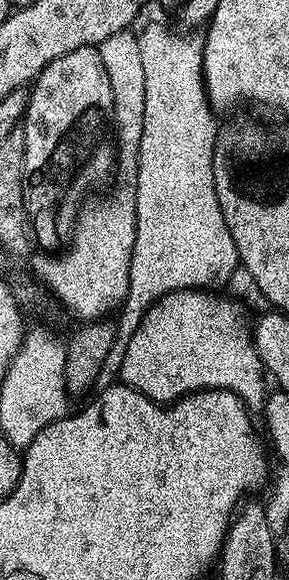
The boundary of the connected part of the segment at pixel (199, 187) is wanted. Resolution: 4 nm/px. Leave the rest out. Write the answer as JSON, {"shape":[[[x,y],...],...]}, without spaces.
{"shape":[[[150,25],[143,33],[137,34],[140,43],[140,60],[144,66],[144,135],[140,135],[140,143],[138,144],[138,173],[133,179],[134,198],[136,199],[136,227],[135,239],[130,261],[129,275],[129,291],[116,315],[115,329],[117,331],[116,339],[112,351],[108,351],[106,356],[106,364],[104,366],[107,374],[117,374],[121,367],[121,361],[124,359],[125,349],[134,335],[138,325],[140,325],[146,310],[153,303],[157,302],[162,296],[182,290],[182,289],[214,289],[216,285],[224,284],[239,268],[239,253],[236,251],[235,243],[232,241],[232,235],[228,229],[228,225],[224,223],[224,211],[218,202],[216,195],[216,183],[214,182],[214,143],[218,139],[220,125],[214,122],[216,117],[215,110],[210,107],[210,100],[206,97],[206,84],[204,83],[204,75],[202,68],[204,67],[204,55],[202,54],[203,38],[197,32],[183,32],[183,37],[177,37],[172,30],[166,25]]]}

